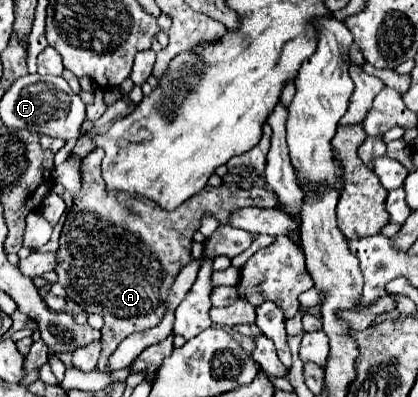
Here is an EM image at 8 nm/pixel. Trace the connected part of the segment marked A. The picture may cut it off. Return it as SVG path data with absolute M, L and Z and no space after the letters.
M95 149L81 161L81 181L83 187L77 193L73 207L67 211L65 225L61 231L61 247L57 251L59 265L55 269L57 283L65 287L67 297L75 303L79 303L87 313L99 313L105 321L101 333L103 333L103 353L99 357L99 371L107 373L107 357L117 349L117 345L131 333L149 329L161 321L165 315L165 301L169 297L169 287L177 279L177 273L193 261L191 257L191 243L193 233L199 229L199 219L205 213L215 215L221 225L227 223L229 213L237 207L279 207L279 201L275 193L271 193L265 187L251 187L251 189L239 189L237 183L223 183L221 187L207 185L197 197L191 197L185 201L185 205L177 207L175 211L165 211L157 207L153 201L145 197L129 197L123 193L107 193L105 183L101 179L101 161L103 161L103 149Z

